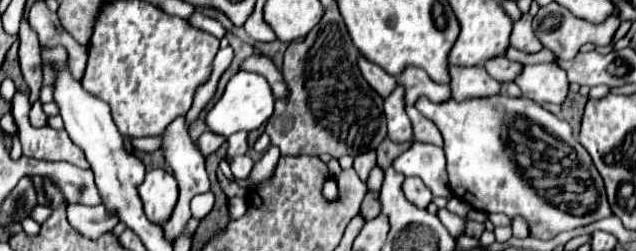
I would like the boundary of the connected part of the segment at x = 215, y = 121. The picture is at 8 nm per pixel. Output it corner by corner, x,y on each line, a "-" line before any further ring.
238,71
234,77
230,77
222,97
216,101
216,105
206,113
206,127
208,131
212,131
214,135
222,135
222,137
230,137
232,133
238,131
254,131
258,129
262,123
266,123
270,119
274,111
274,95
268,87
268,81
258,75
258,73
248,73
248,71

